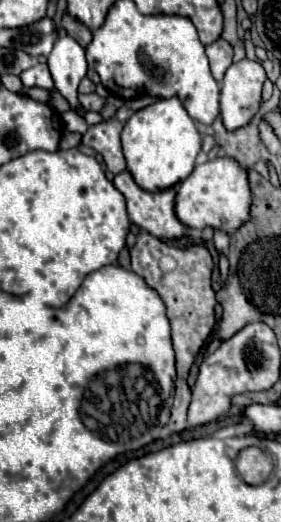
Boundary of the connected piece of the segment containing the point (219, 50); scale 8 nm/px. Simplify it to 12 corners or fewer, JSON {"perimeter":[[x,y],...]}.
{"perimeter":[[224,38],[206,46],[212,76],[222,82],[232,64],[232,46]]}

